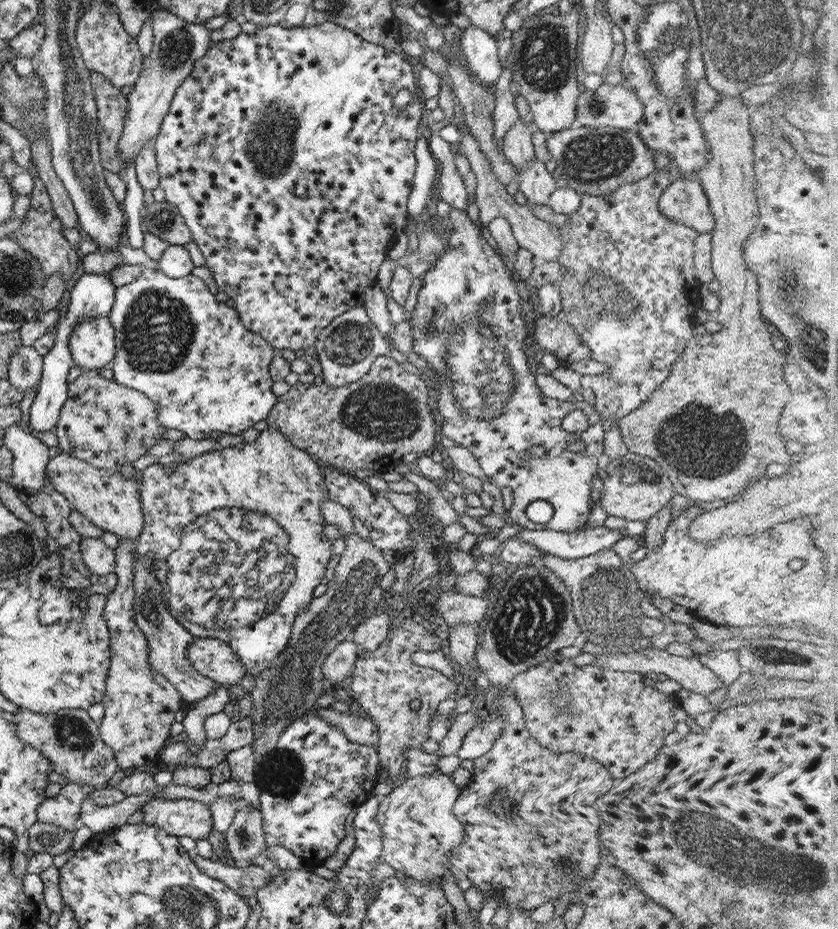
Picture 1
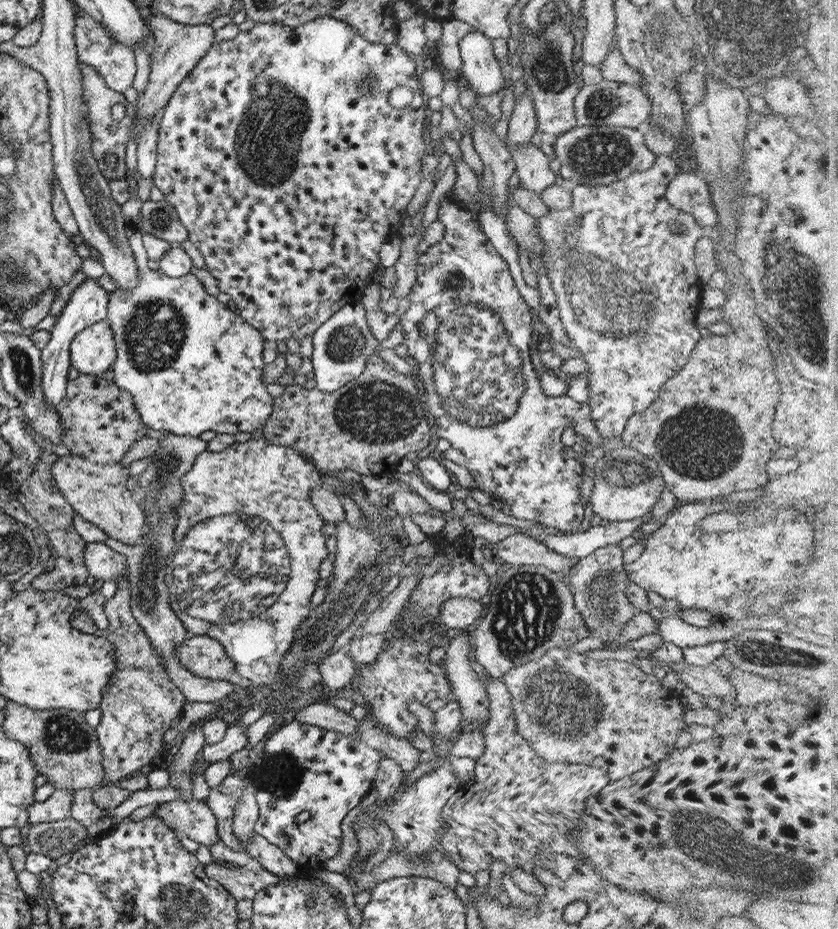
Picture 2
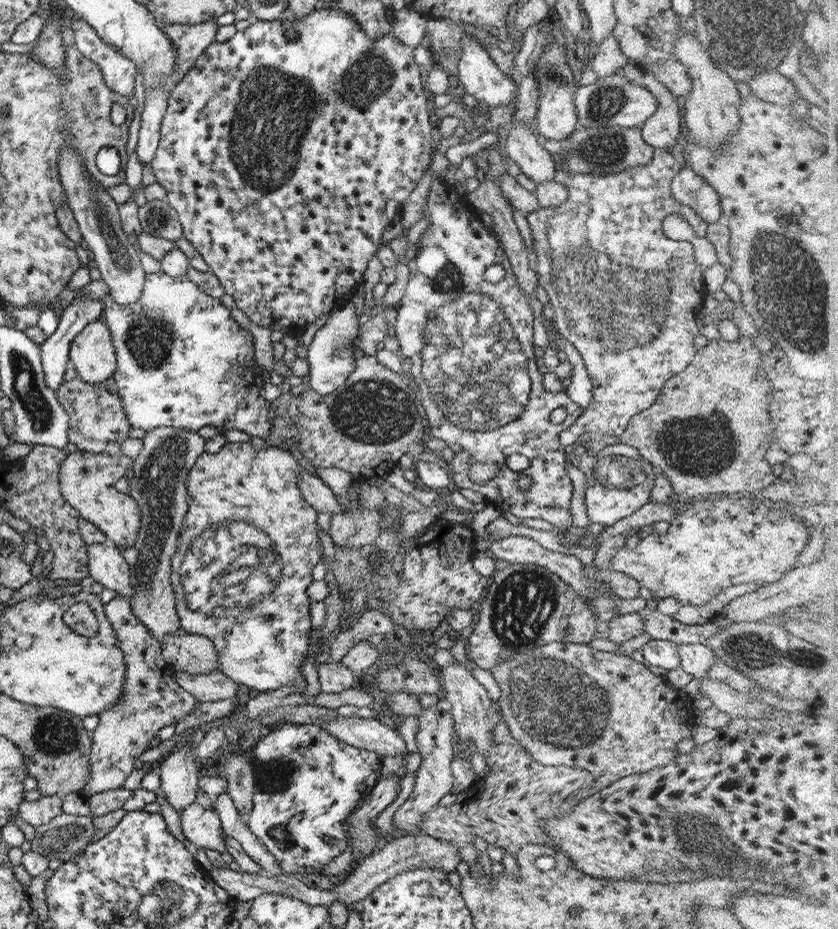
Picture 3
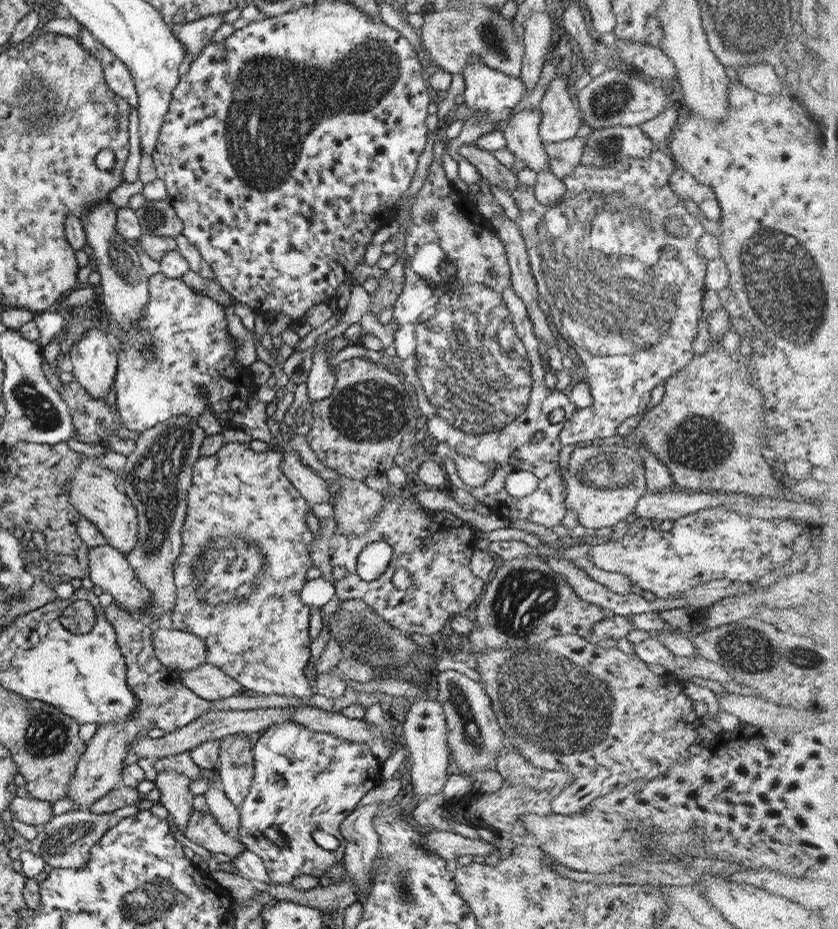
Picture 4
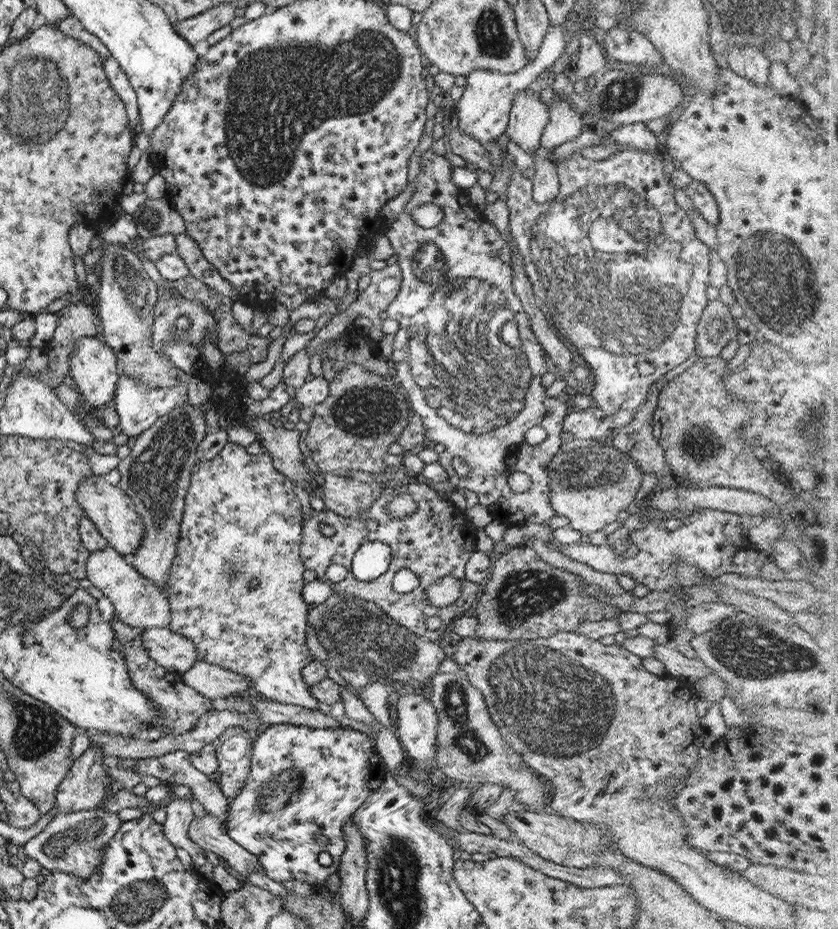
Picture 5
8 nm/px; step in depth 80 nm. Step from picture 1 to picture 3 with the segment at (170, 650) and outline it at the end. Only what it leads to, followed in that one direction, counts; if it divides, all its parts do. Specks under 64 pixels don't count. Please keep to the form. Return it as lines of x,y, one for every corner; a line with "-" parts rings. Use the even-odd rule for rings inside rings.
169,426
146,431
140,439
143,447
139,454
132,458
132,479
128,482
128,495
140,510
138,535
133,546
116,546
116,549
128,564
130,572
133,589
132,597
129,598
130,611
155,640
162,642
168,634
182,632
174,609
175,595
169,582
170,560
177,550
178,532
187,510
187,474
195,459
204,452
205,439
192,430
179,430
-
218,669
202,675
176,671
174,682
201,703
233,699
238,689
238,684

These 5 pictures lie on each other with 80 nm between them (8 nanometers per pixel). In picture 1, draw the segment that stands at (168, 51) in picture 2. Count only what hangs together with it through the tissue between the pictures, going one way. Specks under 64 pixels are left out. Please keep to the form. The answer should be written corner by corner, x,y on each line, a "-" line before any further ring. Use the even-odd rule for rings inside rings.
157,10
152,12
153,18
152,26
152,46
149,54
142,60
142,69
140,70
137,80
131,85
131,90
126,97
126,116
124,125
118,138
118,156
123,162
123,168
125,169
125,163
130,162
137,156
137,153
146,144
150,144
152,140
157,136
158,130
163,116
168,111
171,99
173,98
175,89
187,78
190,73
191,67
195,60
204,55
204,52
213,43
209,38
209,33
203,24
193,24
187,21
181,20
178,16
172,15
167,11

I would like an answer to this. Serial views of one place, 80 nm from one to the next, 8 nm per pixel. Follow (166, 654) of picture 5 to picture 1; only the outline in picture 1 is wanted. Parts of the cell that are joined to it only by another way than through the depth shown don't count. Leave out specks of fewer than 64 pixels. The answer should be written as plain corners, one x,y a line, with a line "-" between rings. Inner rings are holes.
196,638
188,644
186,657
195,672
223,686
239,684
247,669
226,642
215,638

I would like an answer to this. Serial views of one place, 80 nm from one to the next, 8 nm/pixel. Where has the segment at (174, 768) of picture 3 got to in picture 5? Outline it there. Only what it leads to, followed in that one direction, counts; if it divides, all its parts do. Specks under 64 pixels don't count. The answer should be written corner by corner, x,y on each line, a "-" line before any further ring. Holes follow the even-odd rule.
165,781
162,782
163,786
165,786
168,796
167,800
167,806
164,809
165,814
167,816
165,817
165,822
161,826
161,830
163,831
163,834
165,835
165,838
175,847
175,848
182,848
183,850
186,850
188,854
190,855
190,859
192,860
192,868
197,868
201,866
201,864
205,864
205,857
204,857
204,851
202,848
199,848
193,841
190,840
188,837
188,826
192,822
192,819
194,818
194,815
191,810
191,800
188,800
185,797
179,797
175,796
171,793
171,790
175,788
175,783
166,783

